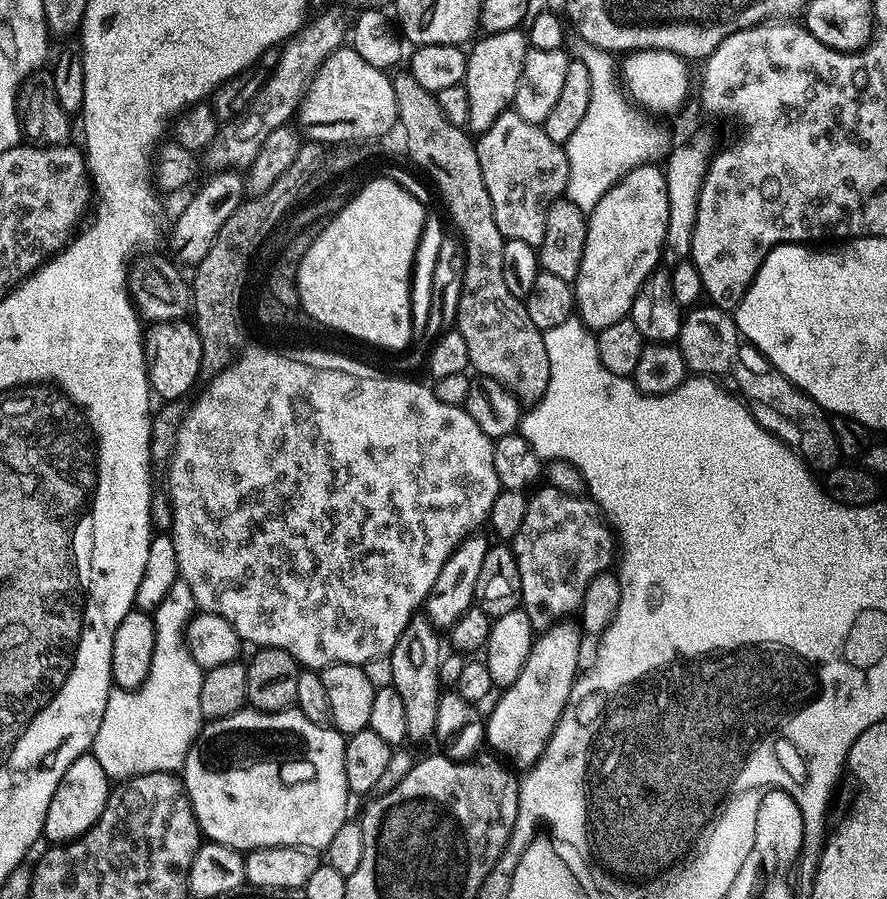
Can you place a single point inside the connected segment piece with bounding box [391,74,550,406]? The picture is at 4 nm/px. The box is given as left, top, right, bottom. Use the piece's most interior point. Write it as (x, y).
(502, 343)

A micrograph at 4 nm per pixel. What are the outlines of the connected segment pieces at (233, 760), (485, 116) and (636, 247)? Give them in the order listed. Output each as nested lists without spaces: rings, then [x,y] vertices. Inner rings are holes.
[[[241,710],[230,714],[221,720],[205,723],[192,743],[187,758],[184,759],[182,779],[184,791],[188,793],[188,801],[192,803],[192,812],[200,823],[201,833],[211,843],[221,844],[227,848],[235,848],[237,852],[244,854],[253,848],[273,848],[274,846],[294,846],[295,848],[314,848],[324,850],[328,847],[334,834],[345,821],[349,819],[348,783],[346,782],[346,758],[344,757],[345,737],[331,726],[323,728],[315,724],[308,716],[303,716],[297,710],[285,710],[282,712],[261,712],[259,710]]]
[[[511,28],[505,32],[489,32],[481,35],[471,45],[472,52],[470,48],[467,53],[468,65],[463,85],[470,98],[468,128],[473,133],[485,132],[490,126],[494,126],[500,115],[513,107],[516,87],[529,47],[527,35],[520,28]]]
[[[647,163],[630,170],[600,199],[587,217],[586,246],[574,281],[574,308],[579,320],[590,330],[614,326],[614,322],[625,319],[631,313],[632,299],[648,275],[657,271],[660,251],[661,254],[665,251],[668,216],[666,182],[663,171],[652,167],[651,163]]]

